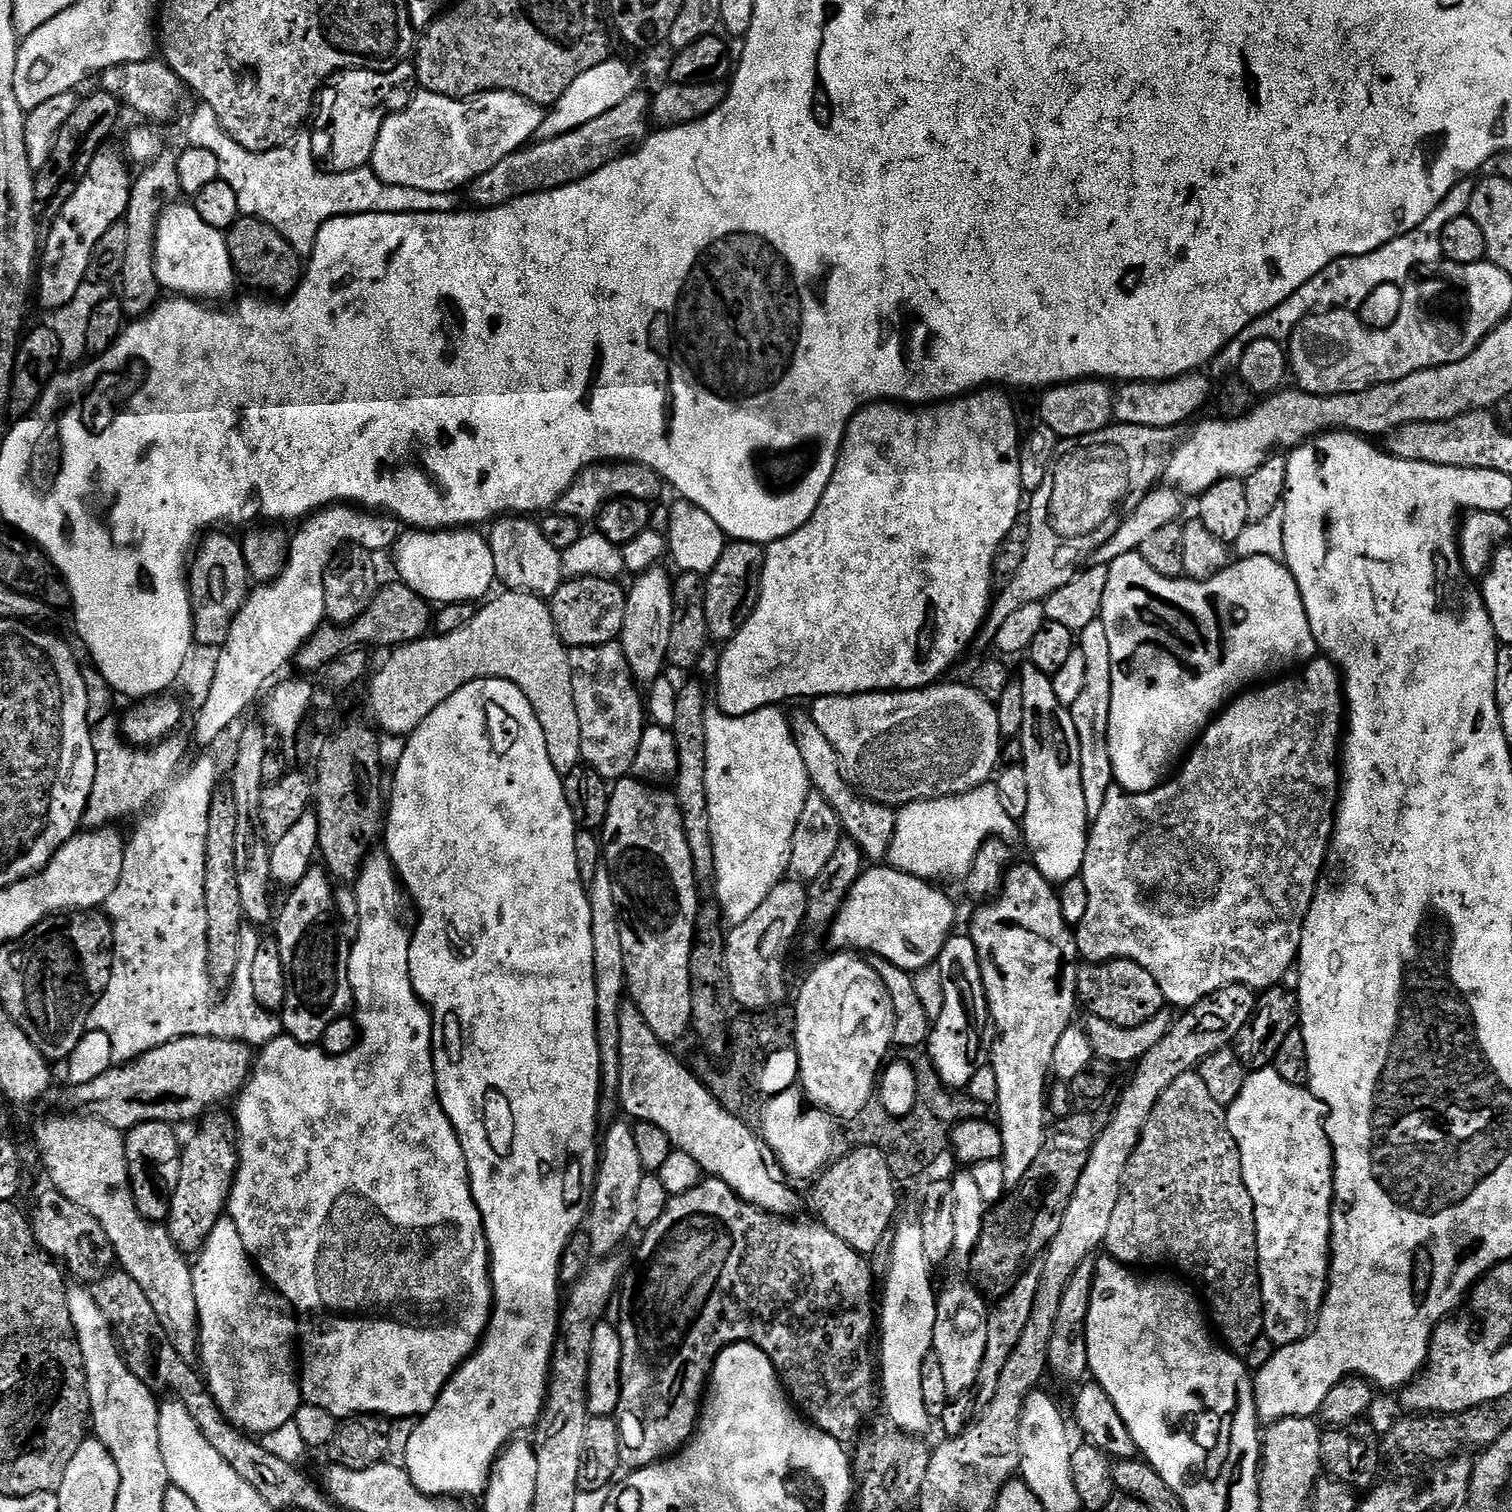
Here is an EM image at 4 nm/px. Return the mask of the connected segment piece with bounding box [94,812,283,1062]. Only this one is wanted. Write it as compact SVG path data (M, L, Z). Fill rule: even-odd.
M148 812L136 824L136 829L129 835L126 840L124 849L124 865L122 874L118 878L118 886L114 894L110 894L106 905L106 915L112 922L112 973L110 978L118 978L118 990L108 984L104 987L104 993L96 1001L95 1011L106 1012L106 1022L103 1023L103 1029L109 1034L112 1040L112 1049L117 1061L127 1062L134 1060L141 1054L156 1049L166 1042L176 1040L178 1037L220 1037L223 1040L242 1041L251 1047L264 1047L269 1041L276 1039L283 1033L283 1017L279 1014L270 1014L259 1002L256 994L256 984L254 982L254 968L260 952L260 936L251 927L246 924L241 928L239 942L239 964L236 967L236 973L232 977L230 992L227 996L220 994L215 990L212 982L213 977L208 971L208 938L206 926L206 894L204 893L204 883L206 882L206 834L208 825L203 819L196 816L155 816L154 813ZM122 994L121 1002L106 1002L106 998L116 998Z

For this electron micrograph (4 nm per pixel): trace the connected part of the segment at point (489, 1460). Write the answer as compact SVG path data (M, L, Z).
M489 678L470 682L466 686L459 688L454 694L450 694L450 698L446 698L446 702L442 702L438 706L438 710L434 710L429 714L407 737L406 743L408 745L405 746L404 753L401 754L400 761L396 764L396 772L390 776L388 801L386 804L386 827L382 832L382 844L388 853L388 857L391 858L393 866L396 868L396 875L399 881L404 885L413 905L418 909L418 923L415 925L412 933L410 958L408 959L410 962L410 978L412 979L414 990L420 998L420 1003L418 1004L420 1013L424 1016L424 1020L420 1020L420 1024L428 1024L428 1035L432 1037L432 1070L436 1074L436 1099L440 1101L442 1110L450 1118L452 1129L455 1130L456 1136L460 1140L464 1157L468 1163L468 1182L472 1185L472 1197L478 1206L480 1217L484 1223L484 1233L488 1239L493 1301L490 1305L488 1328L484 1331L484 1339L477 1344L475 1352L448 1379L440 1395L436 1397L432 1409L425 1416L419 1417L415 1421L416 1429L409 1434L408 1441L404 1444L404 1460L402 1459L402 1464L408 1473L408 1477L412 1480L412 1485L418 1490L427 1493L428 1496L435 1496L437 1498L476 1498L472 1496L483 1497L487 1493L492 1469L504 1449L511 1444L517 1434L524 1434L527 1428L529 1430L535 1429L537 1424L540 1423L541 1416L544 1413L545 1400L548 1399L552 1358L558 1348L558 1333L561 1331L562 1323L560 1263L564 1260L564 1251L568 1248L568 1239L579 1228L581 1231L582 1225L585 1223L589 1207L592 1203L592 1194L596 1187L596 1177L600 1163L598 1137L602 1132L602 1127L600 1128L602 1081L600 1078L600 1036L596 1032L596 1007L598 1006L598 998L596 997L596 979L594 978L594 936L592 934L590 906L586 902L586 880L585 877L584 880L580 877L580 860L582 860L582 856L576 850L578 829L574 822L574 816L570 810L570 806L566 802L564 782L561 773L556 773L556 768L552 765L552 756L548 753L548 743L550 743L550 740L546 735L545 725L541 724L539 716L532 709L532 703L524 697L524 691L516 684L511 684L509 680L493 680Z

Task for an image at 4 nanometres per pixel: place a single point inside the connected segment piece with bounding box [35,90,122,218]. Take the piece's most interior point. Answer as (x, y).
(87, 130)

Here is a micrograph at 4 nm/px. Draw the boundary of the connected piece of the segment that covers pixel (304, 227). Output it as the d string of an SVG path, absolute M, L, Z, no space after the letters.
M206 103L199 105L200 109L192 116L188 124L187 143L194 148L205 148L218 158L220 179L227 182L230 190L234 190L234 198L238 198L240 216L253 216L265 220L274 230L278 230L294 246L301 258L311 257L320 227L333 216L360 216L371 212L455 212L461 207L459 191L431 192L430 190L414 190L414 186L394 186L377 179L371 169L360 169L354 172L334 172L316 169L314 148L296 148L281 146L271 148L268 152L251 152L236 140L226 140L226 133L220 125L220 119L214 114L212 107Z

